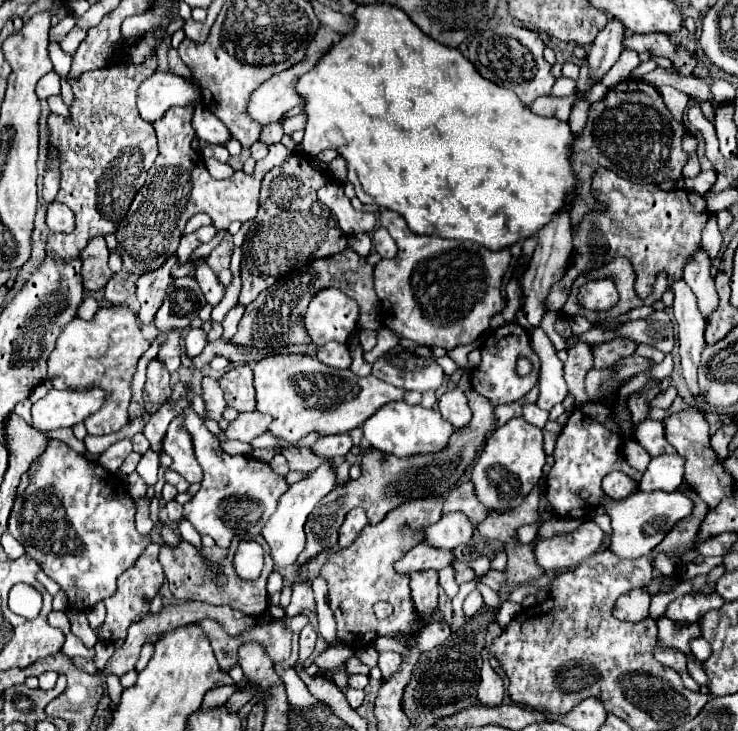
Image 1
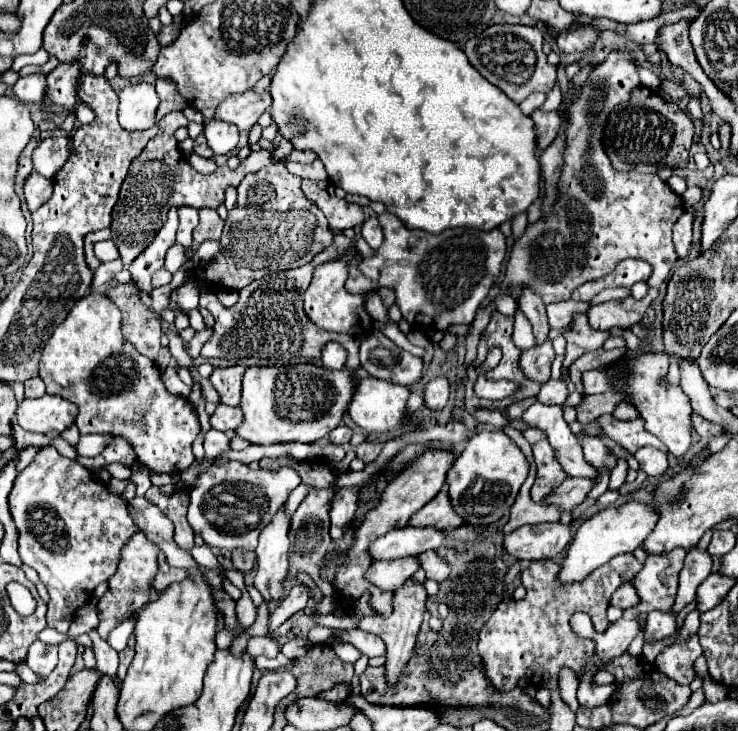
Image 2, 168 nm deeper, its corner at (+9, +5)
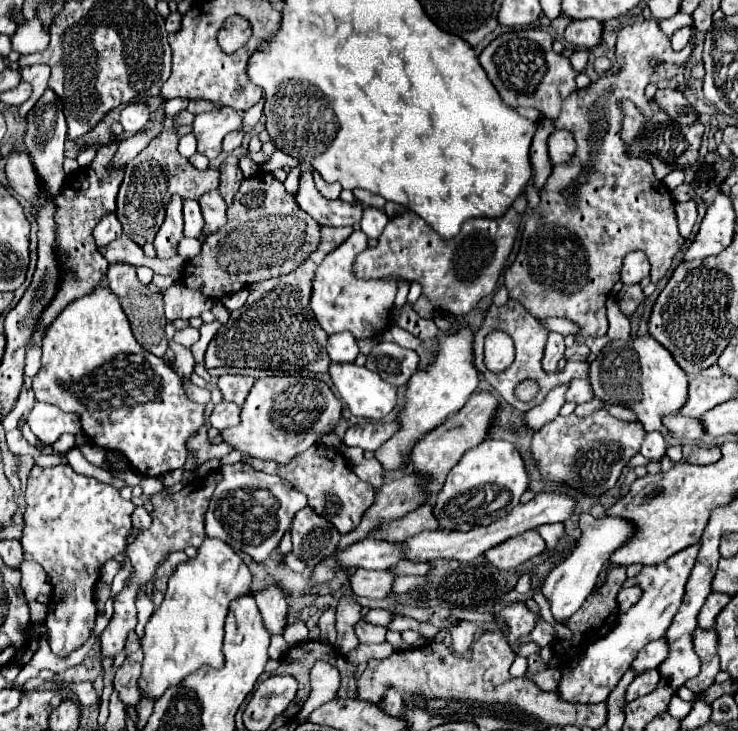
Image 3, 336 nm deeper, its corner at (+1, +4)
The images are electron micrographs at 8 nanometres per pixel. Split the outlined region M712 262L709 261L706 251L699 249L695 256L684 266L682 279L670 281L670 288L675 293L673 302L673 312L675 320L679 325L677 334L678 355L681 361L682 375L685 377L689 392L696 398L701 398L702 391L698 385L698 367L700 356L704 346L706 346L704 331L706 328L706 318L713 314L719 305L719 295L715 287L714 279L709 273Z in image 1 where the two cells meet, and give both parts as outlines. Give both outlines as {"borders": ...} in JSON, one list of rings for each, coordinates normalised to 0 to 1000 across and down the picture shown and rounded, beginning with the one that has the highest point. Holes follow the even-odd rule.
{"borders":[[[[947,341],[942,350],[927,364],[924,382],[942,401],[946,420],[953,435],[966,430],[974,417],[974,404],[969,393],[967,382],[961,373],[965,358],[961,357],[957,343]]],[[[925,382],[908,384],[908,394],[915,401],[912,427],[920,445],[917,457],[919,486],[923,494],[924,513],[928,516],[934,536],[943,544],[950,544],[951,535],[946,527],[946,502],[949,487],[957,473],[954,453],[957,436],[946,420],[942,401]]]]}

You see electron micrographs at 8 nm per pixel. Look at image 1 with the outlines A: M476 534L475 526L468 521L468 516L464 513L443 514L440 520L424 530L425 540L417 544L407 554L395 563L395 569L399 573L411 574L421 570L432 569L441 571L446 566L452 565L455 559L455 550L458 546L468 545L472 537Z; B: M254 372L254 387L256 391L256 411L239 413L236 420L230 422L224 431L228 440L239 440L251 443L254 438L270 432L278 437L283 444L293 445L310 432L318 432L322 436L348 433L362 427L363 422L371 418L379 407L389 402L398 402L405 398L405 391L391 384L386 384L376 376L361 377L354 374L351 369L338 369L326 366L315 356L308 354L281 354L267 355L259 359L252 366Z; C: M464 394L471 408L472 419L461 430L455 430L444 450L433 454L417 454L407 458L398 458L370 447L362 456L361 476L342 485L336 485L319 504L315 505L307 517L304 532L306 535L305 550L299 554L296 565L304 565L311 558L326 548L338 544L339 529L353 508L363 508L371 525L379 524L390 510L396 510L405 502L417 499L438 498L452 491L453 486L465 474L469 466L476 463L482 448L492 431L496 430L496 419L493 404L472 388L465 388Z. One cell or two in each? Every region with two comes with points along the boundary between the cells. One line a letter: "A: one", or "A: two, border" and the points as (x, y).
A: two, border (425, 539), (429, 544), (437, 548), (453, 549)
B: two, border (256, 411), (266, 413), (271, 418), (270, 424), (267, 427), (268, 431)
C: one

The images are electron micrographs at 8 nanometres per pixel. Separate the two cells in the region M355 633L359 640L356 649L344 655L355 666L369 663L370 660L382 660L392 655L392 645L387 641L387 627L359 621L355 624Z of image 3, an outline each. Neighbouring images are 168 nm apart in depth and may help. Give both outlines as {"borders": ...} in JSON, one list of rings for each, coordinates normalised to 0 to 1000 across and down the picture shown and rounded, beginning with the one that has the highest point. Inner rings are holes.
{"borders":[[[[489,848],[481,854],[481,866],[486,881],[507,882],[524,878],[524,858],[507,856]]],[[[519,878],[518,881],[486,881],[482,888],[477,889],[472,895],[466,896],[473,906],[477,906],[481,911],[486,908],[500,907],[501,903],[518,903],[531,896],[533,886],[527,878]]]]}

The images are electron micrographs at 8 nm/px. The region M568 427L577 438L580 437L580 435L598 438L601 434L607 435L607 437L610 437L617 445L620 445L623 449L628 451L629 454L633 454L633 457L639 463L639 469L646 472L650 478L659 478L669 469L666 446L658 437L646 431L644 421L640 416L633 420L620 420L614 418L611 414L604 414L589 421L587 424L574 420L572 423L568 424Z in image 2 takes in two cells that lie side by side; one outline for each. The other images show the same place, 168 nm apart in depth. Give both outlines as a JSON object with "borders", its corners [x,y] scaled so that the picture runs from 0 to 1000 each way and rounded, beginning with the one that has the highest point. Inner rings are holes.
{"borders":[[[[818,566],[795,580],[778,575],[770,580],[770,584],[782,599],[786,595],[810,599],[814,594],[822,595],[836,609],[851,617],[852,621],[859,621],[864,614],[877,610],[904,618],[900,606],[883,592],[875,590],[873,576],[867,569],[858,575],[840,575],[832,572],[828,566]]],[[[883,610],[864,614],[858,625],[866,633],[866,642],[883,654],[893,654],[905,640],[904,618],[894,617]]]]}

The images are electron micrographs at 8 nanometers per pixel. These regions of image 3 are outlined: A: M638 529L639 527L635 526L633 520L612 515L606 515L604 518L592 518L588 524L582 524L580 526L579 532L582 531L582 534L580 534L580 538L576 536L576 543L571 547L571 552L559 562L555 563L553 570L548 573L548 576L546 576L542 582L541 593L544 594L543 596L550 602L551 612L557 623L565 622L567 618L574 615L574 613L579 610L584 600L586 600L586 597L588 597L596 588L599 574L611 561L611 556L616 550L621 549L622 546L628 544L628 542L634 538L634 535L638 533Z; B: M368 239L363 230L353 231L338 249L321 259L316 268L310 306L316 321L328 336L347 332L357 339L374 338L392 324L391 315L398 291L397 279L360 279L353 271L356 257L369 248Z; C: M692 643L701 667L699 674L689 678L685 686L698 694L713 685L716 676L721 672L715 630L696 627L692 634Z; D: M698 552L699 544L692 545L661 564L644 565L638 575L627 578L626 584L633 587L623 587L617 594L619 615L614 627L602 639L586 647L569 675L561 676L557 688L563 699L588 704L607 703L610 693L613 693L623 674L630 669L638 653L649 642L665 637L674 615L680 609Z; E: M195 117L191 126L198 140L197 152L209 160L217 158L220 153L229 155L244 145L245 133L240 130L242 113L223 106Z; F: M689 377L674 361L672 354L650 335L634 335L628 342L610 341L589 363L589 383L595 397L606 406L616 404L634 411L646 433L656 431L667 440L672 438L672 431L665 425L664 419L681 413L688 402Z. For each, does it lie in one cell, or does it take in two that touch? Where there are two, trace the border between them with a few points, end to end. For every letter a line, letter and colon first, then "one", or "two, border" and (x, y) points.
A: one
B: one
C: one
D: two, border (633, 587), (637, 585), (642, 591), (641, 595), (632, 605), (619, 613)
E: two, border (239, 130), (233, 129), (222, 139), (221, 150), (223, 152)
F: one

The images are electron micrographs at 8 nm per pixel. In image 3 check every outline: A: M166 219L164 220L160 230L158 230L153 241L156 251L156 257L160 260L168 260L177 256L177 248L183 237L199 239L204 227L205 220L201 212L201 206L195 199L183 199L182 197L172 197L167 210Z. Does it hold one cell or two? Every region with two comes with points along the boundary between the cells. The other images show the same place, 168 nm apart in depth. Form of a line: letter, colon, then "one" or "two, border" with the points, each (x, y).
A: two, border (183, 199), (182, 232), (184, 236)

